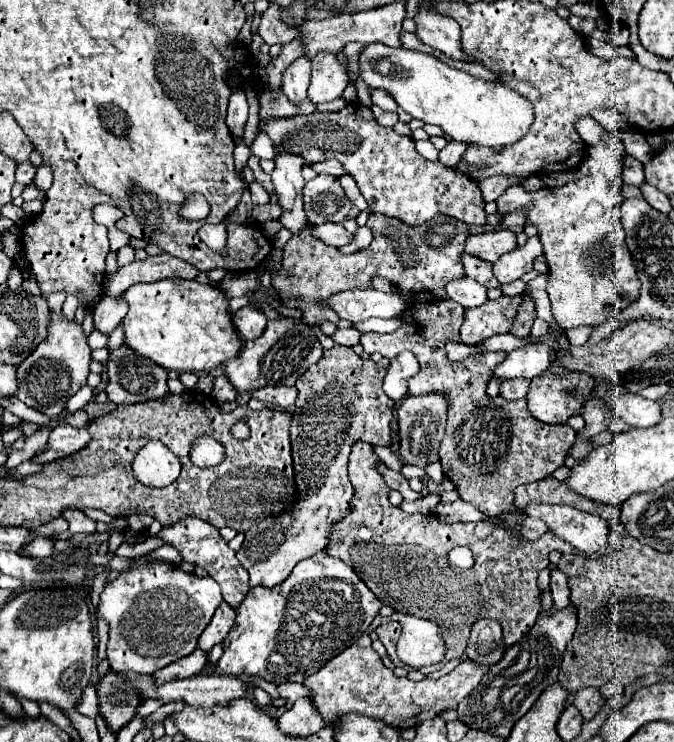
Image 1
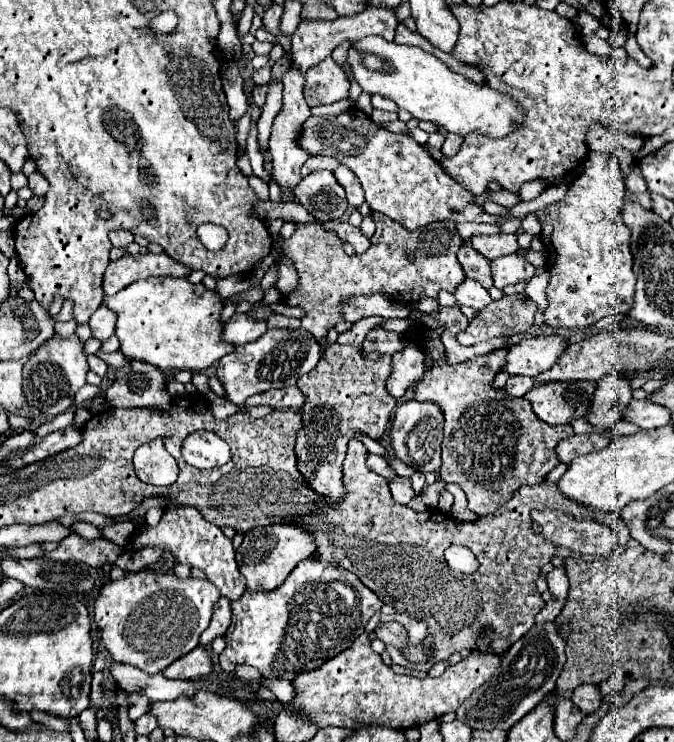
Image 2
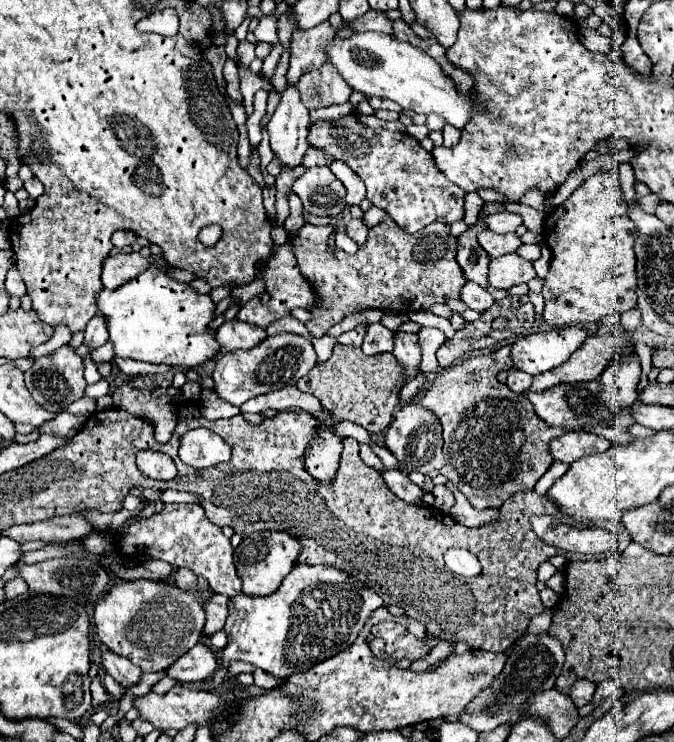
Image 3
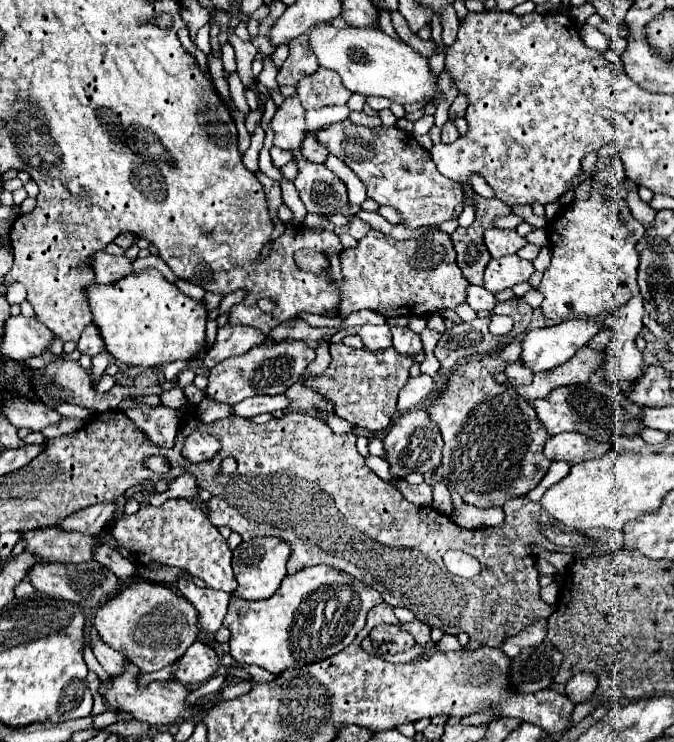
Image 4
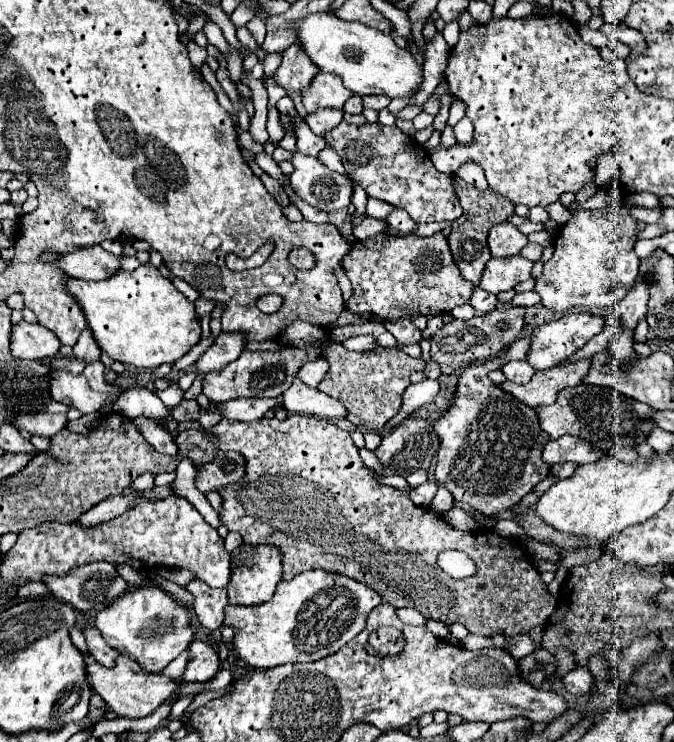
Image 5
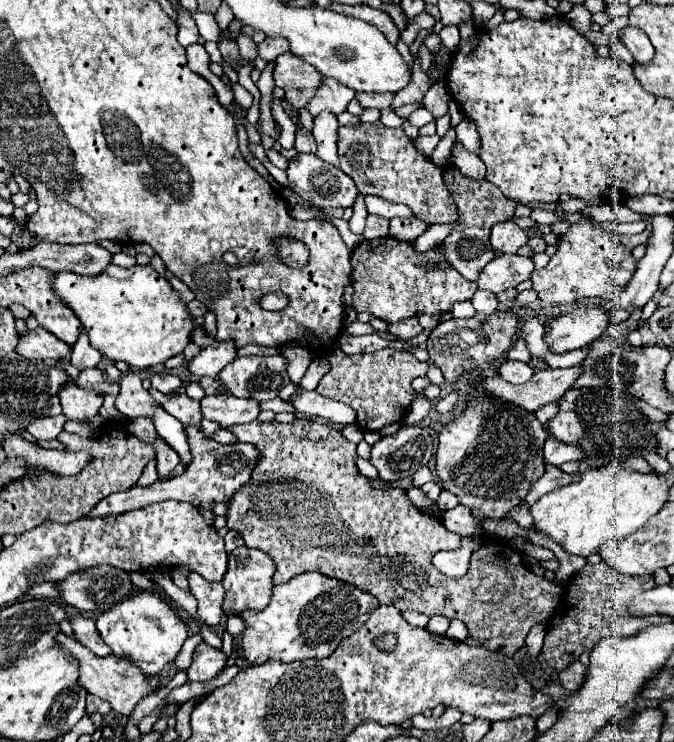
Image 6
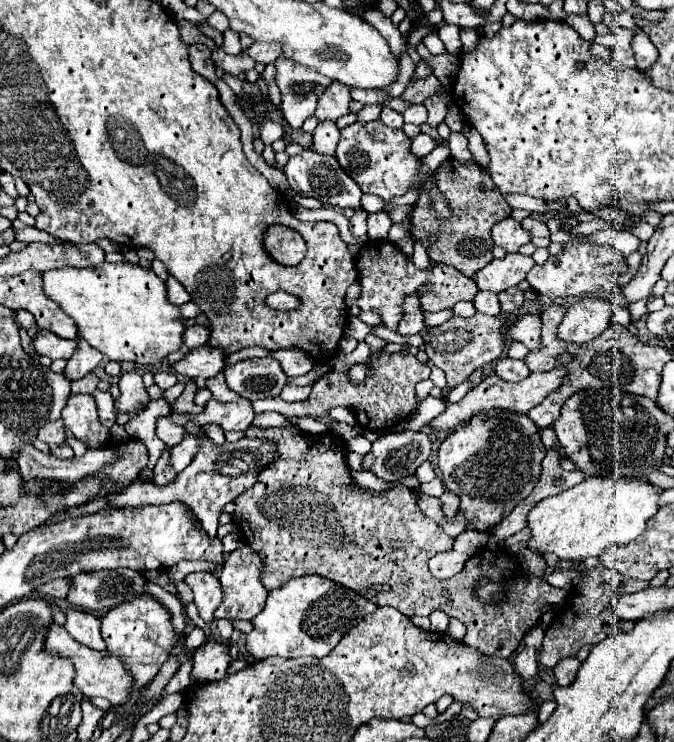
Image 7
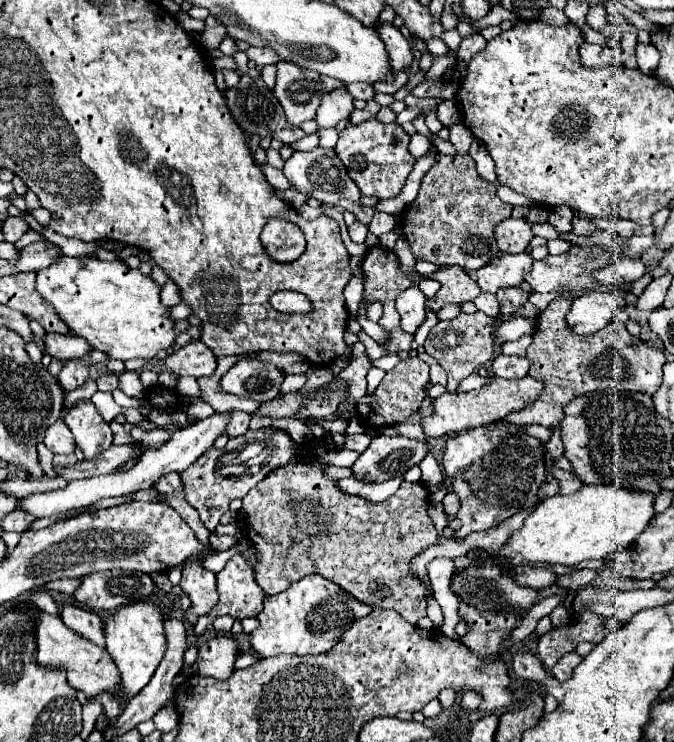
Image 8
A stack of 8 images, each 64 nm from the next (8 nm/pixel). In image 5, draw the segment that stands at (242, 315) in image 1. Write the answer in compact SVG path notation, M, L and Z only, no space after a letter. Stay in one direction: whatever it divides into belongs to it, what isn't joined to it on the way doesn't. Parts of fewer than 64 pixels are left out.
M220 334L218 342L214 342L194 364L198 372L208 374L214 370L222 370L226 364L230 364L232 360L236 360L242 350L244 350L244 336L240 334Z

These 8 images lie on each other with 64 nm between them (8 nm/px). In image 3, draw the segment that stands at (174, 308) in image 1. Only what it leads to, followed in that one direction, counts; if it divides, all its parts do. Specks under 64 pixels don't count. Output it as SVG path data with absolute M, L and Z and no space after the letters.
M148 268L116 290L102 288L96 294L98 312L108 326L114 354L150 364L194 368L218 352L218 342L208 330L214 302L208 294L196 294L188 284L176 282L166 272Z

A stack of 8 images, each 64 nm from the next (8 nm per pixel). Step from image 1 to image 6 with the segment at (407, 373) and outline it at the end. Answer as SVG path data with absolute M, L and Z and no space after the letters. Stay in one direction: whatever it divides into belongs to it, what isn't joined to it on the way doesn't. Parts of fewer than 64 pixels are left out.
M406 318L406 320L400 320L400 322L396 322L396 324L390 324L388 330L390 330L394 336L406 340L406 338L412 338L412 336L420 334L420 332L422 332L422 326L420 326L418 318Z

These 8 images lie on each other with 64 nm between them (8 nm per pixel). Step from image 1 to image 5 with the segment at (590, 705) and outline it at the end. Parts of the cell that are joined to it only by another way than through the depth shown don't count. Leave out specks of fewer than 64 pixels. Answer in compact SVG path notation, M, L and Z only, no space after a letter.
M578 666L574 668L572 672L568 672L564 678L562 678L562 684L564 688L574 694L574 696L584 696L592 690L594 682L592 682L592 674L586 666Z

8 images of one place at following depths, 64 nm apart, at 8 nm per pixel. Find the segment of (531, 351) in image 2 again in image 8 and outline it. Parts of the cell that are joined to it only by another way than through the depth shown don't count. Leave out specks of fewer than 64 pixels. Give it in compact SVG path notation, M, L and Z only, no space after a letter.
M586 290L572 302L566 320L576 334L588 336L602 330L622 308L626 308L626 298L620 292Z

